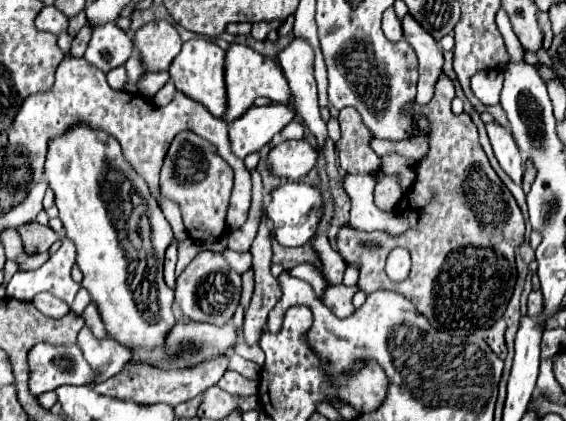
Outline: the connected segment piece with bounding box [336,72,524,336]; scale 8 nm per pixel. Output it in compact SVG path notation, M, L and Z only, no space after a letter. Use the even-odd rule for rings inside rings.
M442 72L436 82L434 98L424 104L424 108L414 100L404 106L404 114L410 118L422 116L430 122L428 152L414 166L414 184L398 204L398 216L408 220L410 228L400 236L392 236L384 230L380 230L378 236L344 224L338 230L336 244L348 264L360 266L358 288L362 292L400 292L416 304L418 312L426 316L436 330L468 336L476 330L490 328L506 312L516 284L514 252L524 242L524 218L514 196L492 170L472 118L468 114L452 114L452 98L454 84ZM362 242L378 242L380 248L364 250ZM396 246L408 248L412 254L410 276L400 284L390 282L384 272L386 256Z

